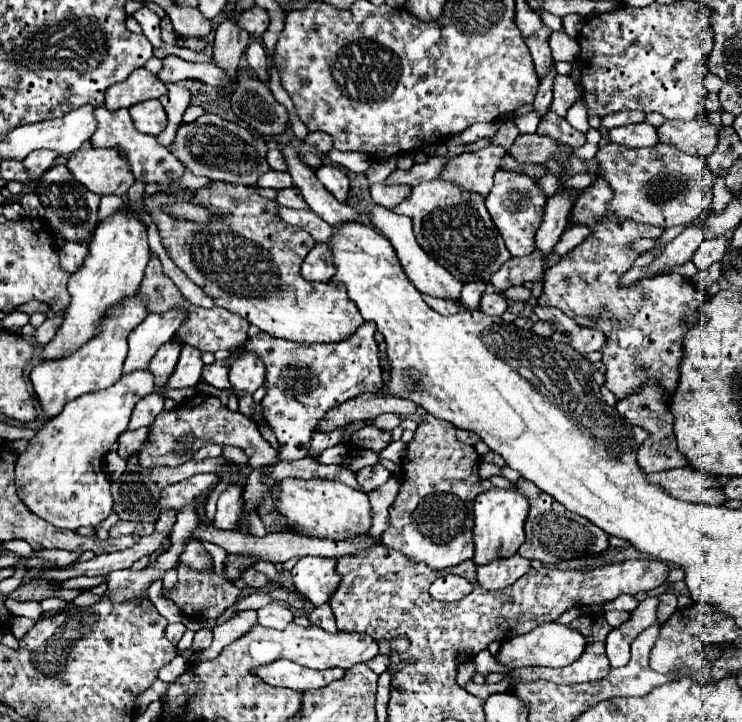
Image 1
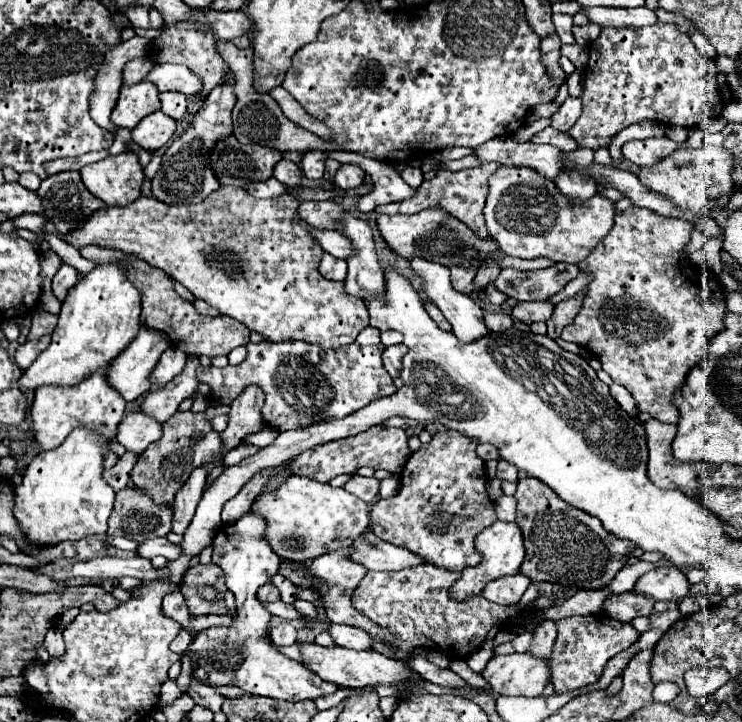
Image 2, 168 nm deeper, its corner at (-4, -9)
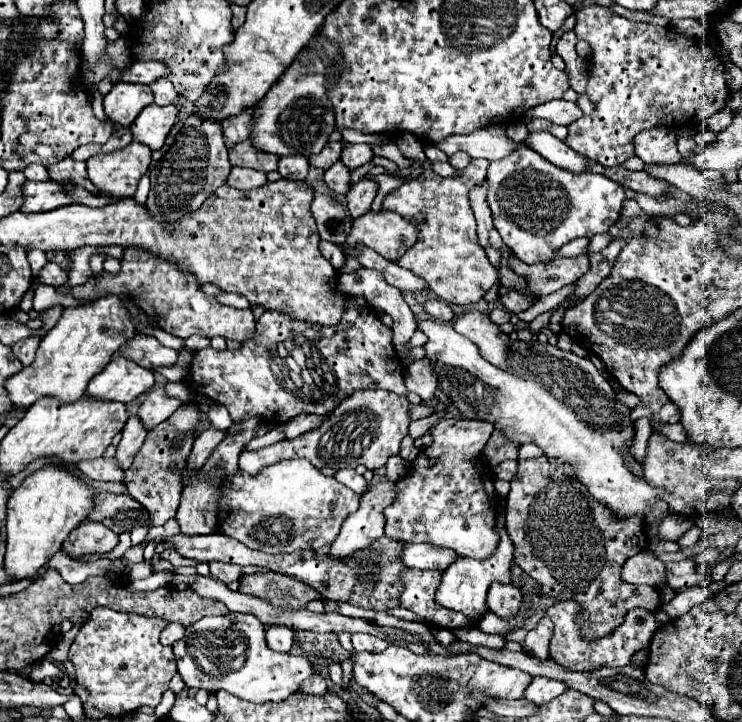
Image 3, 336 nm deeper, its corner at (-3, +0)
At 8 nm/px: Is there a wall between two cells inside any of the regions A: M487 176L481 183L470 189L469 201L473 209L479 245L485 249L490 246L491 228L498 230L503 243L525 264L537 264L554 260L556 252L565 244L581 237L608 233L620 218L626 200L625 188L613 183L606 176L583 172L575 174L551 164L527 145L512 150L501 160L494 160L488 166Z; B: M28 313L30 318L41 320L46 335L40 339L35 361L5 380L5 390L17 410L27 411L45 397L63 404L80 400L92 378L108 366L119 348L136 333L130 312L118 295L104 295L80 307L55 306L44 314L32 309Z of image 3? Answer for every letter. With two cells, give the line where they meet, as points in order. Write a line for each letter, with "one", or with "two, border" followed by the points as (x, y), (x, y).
A: two, border (486, 178), (486, 199), (494, 226)
B: two, border (64, 308), (56, 324), (45, 332)

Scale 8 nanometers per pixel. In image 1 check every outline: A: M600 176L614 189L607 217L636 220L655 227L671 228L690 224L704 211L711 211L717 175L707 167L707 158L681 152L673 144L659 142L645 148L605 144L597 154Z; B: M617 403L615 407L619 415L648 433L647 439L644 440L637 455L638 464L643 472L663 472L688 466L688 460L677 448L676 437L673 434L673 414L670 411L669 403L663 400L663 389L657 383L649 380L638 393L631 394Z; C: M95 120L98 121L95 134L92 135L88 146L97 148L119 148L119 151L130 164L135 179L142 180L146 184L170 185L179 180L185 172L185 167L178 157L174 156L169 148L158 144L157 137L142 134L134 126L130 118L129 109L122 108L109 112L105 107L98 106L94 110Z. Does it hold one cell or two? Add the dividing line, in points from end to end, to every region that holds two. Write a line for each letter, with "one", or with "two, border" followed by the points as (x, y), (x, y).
A: one
B: one
C: one

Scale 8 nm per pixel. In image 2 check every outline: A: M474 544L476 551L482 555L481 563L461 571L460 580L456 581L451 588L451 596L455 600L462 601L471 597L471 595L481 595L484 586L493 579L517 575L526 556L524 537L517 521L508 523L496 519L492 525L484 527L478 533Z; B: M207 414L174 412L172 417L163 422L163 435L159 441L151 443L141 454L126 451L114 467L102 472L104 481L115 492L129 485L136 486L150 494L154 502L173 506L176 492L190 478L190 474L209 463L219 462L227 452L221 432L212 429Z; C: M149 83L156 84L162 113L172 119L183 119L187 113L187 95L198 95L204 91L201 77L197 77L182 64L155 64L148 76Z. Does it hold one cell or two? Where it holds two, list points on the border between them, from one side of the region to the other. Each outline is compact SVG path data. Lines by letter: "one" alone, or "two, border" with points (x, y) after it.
A: one
B: two, border (139, 454), (137, 461), (131, 469), (130, 484)
C: two, border (160, 92), (173, 90), (186, 95)

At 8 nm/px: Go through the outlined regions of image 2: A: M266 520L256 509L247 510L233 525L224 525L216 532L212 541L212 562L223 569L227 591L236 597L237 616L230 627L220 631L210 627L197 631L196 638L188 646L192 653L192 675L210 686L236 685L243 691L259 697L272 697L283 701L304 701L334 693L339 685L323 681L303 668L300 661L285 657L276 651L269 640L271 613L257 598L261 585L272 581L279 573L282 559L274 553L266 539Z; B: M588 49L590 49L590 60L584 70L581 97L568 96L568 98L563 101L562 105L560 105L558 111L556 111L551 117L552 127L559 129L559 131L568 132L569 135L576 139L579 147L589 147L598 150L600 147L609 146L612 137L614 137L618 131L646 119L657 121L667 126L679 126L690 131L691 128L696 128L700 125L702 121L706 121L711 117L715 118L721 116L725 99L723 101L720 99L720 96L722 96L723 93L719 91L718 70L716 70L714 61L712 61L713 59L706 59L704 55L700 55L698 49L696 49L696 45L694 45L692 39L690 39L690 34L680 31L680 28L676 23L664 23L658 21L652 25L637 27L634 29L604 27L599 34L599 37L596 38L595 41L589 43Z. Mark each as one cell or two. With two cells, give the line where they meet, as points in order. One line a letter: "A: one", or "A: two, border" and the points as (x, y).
A: one
B: two, border (581, 97), (582, 107), (580, 114), (568, 131)

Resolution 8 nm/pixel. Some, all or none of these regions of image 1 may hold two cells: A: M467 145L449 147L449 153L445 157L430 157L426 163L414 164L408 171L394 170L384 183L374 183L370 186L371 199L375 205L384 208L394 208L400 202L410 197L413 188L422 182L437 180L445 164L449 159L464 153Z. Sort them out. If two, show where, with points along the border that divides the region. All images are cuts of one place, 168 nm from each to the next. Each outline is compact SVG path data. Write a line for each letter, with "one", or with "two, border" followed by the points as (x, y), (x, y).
A: two, border (382, 183), (407, 184), (411, 186)

